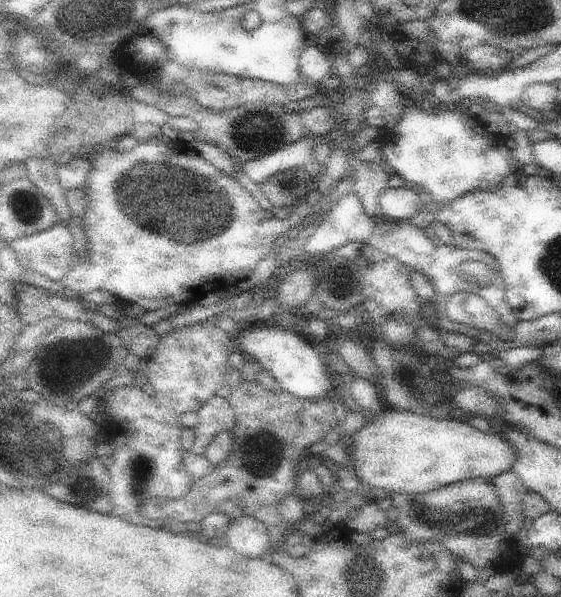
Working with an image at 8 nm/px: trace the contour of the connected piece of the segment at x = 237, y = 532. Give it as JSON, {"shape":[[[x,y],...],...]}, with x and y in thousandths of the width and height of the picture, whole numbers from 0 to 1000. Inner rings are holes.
{"shape":[[[426,864],[410,873],[399,908],[431,931],[480,933],[487,913],[469,876],[447,864]]]}

